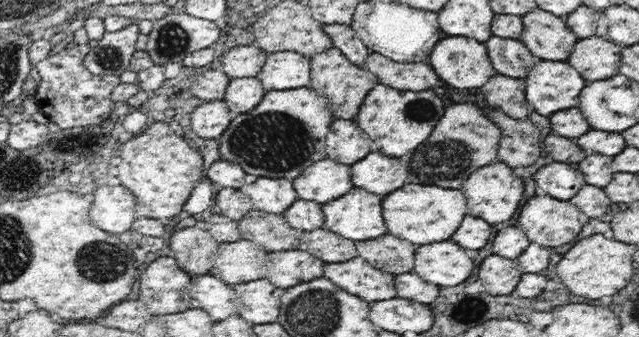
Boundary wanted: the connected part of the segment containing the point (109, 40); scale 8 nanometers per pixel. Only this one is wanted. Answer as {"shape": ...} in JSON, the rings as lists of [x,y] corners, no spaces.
{"shape":[[[134,23],[116,32],[105,32],[102,39],[98,41],[98,45],[91,48],[84,57],[84,67],[94,75],[120,76],[124,70],[128,70],[130,60],[136,51],[138,35],[138,24]]]}

